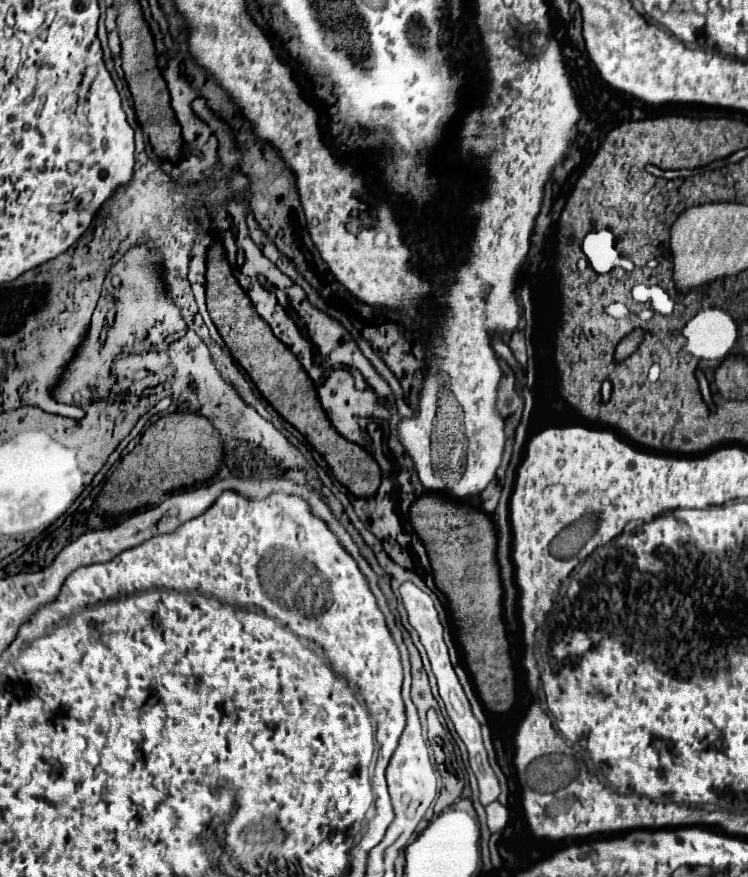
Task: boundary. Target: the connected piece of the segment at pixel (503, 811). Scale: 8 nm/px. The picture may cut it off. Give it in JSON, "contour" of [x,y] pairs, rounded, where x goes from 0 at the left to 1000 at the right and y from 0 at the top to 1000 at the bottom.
{"contour":[[[659,913],[648,920],[648,925],[651,925],[651,941],[654,941],[656,950],[672,948],[672,943],[678,941],[678,934],[680,934],[678,920],[672,920],[667,913]]]}

